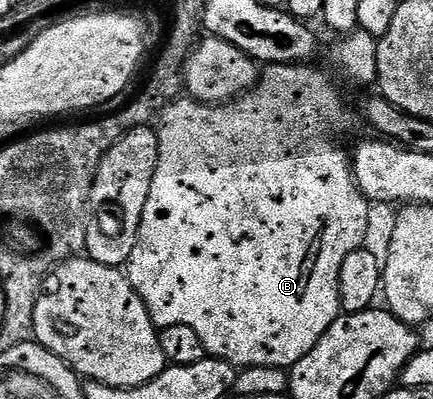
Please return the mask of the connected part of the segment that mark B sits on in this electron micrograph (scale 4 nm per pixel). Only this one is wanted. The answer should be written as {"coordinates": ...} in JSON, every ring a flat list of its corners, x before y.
{"coordinates":[[273,64,273,65,270,65,270,66,267,66,267,67,264,67,264,68,263,68,263,69,262,69,262,72,261,72,261,75,260,75,260,78,259,78,259,83,258,83,258,84,256,84,256,85,255,85,255,87,254,87,254,88,252,88,252,89,251,89,251,91,250,91,250,92,245,92,245,93,243,93,243,95,242,95,242,96,240,96,240,97,238,97,238,98,236,98,236,99,234,99,234,100,232,100,232,101,230,101,230,102,228,102,228,103,226,103,226,104,200,104,200,103,199,103,199,101,198,101,198,100,193,100,193,99,190,99,190,98,180,98,180,99,178,99,178,100,176,100,176,101,175,101,175,103,174,103,174,104,171,104,171,105,170,105,170,106,168,106,168,107,167,107,167,111,166,111,166,112,164,112,164,113,162,113,162,116,161,116,161,121,162,121,162,120,163,120,163,125,161,125,161,126,160,126,160,125,158,125,158,128,157,128,157,131,158,131,158,133,159,133,159,157,158,157,158,158,157,158,157,170,156,170,156,171,155,171,155,173,154,173,154,174,153,174,153,186,152,186,152,187,151,187,151,189,150,189,150,190,149,190,149,202,145,202,145,214,141,214,141,230,140,230,140,231,139,231,139,233,138,233,138,234,137,234,137,246,133,246,133,254,132,254,132,255,131,255,131,256,130,256,130,257,129,257,129,258,128,258,128,259,127,259,127,262,126,262,126,265,125,265,125,271,126,271,126,273,127,273,127,280,128,280,128,282,130,282,130,283,131,283,131,285,132,285,132,286,133,286,133,290,137,290,137,294,138,294,138,295,139,295,139,297,140,297,140,298,142,298,142,299,143,299,143,301,144,301,144,302,145,302,145,306,146,306,146,307,147,307,147,309,148,309,148,310,149,310,149,314,150,314,150,315,151,315,151,320,152,320,152,321,153,321,153,323,154,323,154,324,155,324,155,326,156,326,156,328,158,328,158,329,160,329,160,328,168,328,168,327,169,327,169,326,189,326,189,327,190,327,190,328,192,328,192,329,193,329,193,331,195,331,195,333,197,333,197,334,198,334,198,336,200,336,200,338,201,338,201,342,205,342,205,350,206,350,206,351,207,351,207,355,208,355,208,357,211,357,211,358,214,358,214,359,217,359,217,360,224,360,224,361,225,361,225,362,229,362,229,363,230,363,230,364,231,364,231,365,233,365,233,367,234,367,234,368,235,368,235,369,237,369,237,370,242,370,242,369,245,369,245,368,252,368,252,367,253,367,253,366,273,366,273,367,274,367,274,368,286,368,286,369,288,369,288,370,290,370,290,368,292,368,292,367,293,367,293,365,294,365,294,364,296,364,296,363,297,363,297,362,301,362,301,358,305,358,305,354,309,354,309,350,313,350,313,346,317,346,317,342,318,342,318,341,319,341,319,339,320,339,320,338,322,338,322,337,323,337,323,335,324,335,324,334,325,334,325,330,329,330,329,326,330,326,330,325,331,325,331,324,332,324,332,323,333,323,333,321,335,321,335,320,338,320,338,319,339,319,339,317,340,317,340,315,341,315,341,309,340,309,340,306,339,306,339,279,340,279,340,278,341,278,341,265,343,265,343,263,345,263,345,258,349,258,349,254,353,254,353,250,357,250,357,249,358,249,358,248,361,248,361,247,364,247,364,244,365,244,365,242,366,242,366,240,365,240,365,234,366,234,366,231,367,231,367,229,368,229,368,223,369,223,369,214,370,214,370,210,371,210,371,207,372,207,372,205,371,205,371,204,370,204,370,203,369,203,369,202,368,202,368,201,367,201,367,199,366,199,366,198,364,198,364,197,363,197,363,195,362,195,362,194,361,194,361,190,360,190,360,189,359,189,359,188,358,188,358,186,357,186,357,185,356,185,356,184,355,184,355,173,354,173,354,172,352,172,352,171,351,171,351,156,350,156,350,155,349,155,349,152,348,152,348,149,347,149,347,152,346,152,346,150,345,150,345,149,343,149,343,148,342,148,342,146,341,146,341,145,339,145,339,136,343,136,343,135,345,135,345,134,346,134,346,132,347,132,347,131,349,131,349,130,350,130,350,128,351,128,351,123,353,123,353,122,354,122,354,120,355,120,355,116,354,116,354,114,353,114,353,113,351,113,351,112,350,112,350,110,349,110,349,109,347,109,347,104,346,104,346,102,345,102,345,101,343,101,343,96,342,96,342,94,341,94,341,93,339,93,339,88,338,88,338,86,337,86,337,85,335,85,335,84,334,84,334,82,333,82,333,81,331,81,331,80,330,80,330,78,329,78,329,77,327,77,327,76,326,76,326,74,325,74,325,73,323,73,323,72,322,72,322,70,321,70,321,69,319,69,319,68,311,68,311,67,315,67,315,66,308,66,308,65,307,65,307,64]]}

